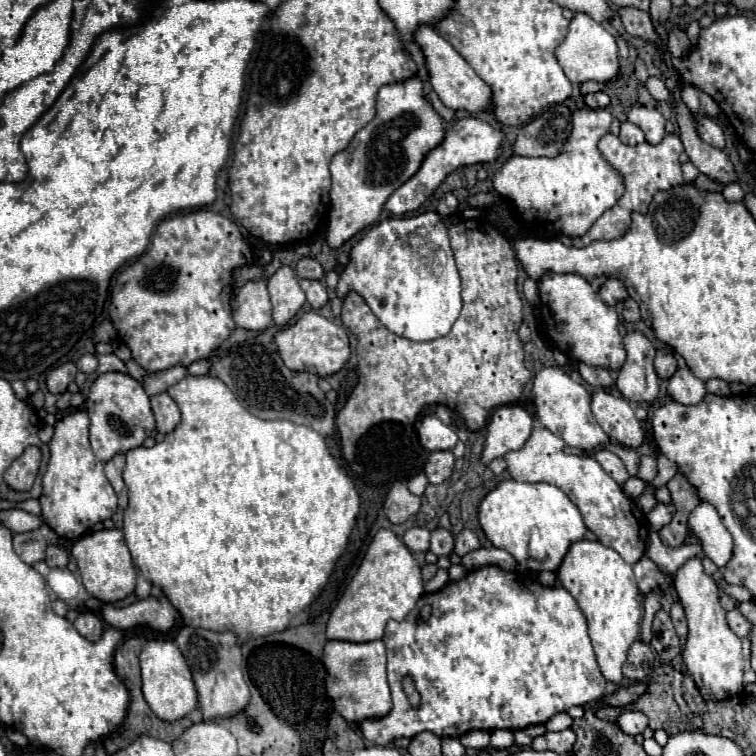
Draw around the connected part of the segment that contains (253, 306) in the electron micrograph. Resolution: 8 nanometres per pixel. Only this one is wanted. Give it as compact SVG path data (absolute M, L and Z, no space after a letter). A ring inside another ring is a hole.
M265 279L247 281L231 299L233 319L237 327L261 331L271 325L271 303Z

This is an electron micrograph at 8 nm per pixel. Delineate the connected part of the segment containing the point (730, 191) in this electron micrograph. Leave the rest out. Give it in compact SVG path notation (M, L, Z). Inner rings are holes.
M727 183L725 185L725 189L723 189L723 197L727 199L727 201L741 201L743 199L743 189L737 185L737 183Z

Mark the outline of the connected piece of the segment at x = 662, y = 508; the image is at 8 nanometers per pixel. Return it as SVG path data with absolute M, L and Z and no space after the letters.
M657 503L655 509L647 515L647 519L649 519L649 523L651 523L651 529L653 529L653 531L659 531L663 525L667 525L667 523L671 521L673 515L675 515L675 505L673 505L673 503L669 503L669 505Z

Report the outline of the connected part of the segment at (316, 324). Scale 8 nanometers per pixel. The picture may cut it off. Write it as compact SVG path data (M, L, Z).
M307 311L297 319L293 325L281 329L275 333L275 343L279 349L279 355L283 363L291 371L307 371L319 377L327 377L337 373L349 359L351 349L349 349L349 337L347 331L341 325L335 325L333 321L321 317L315 311Z

